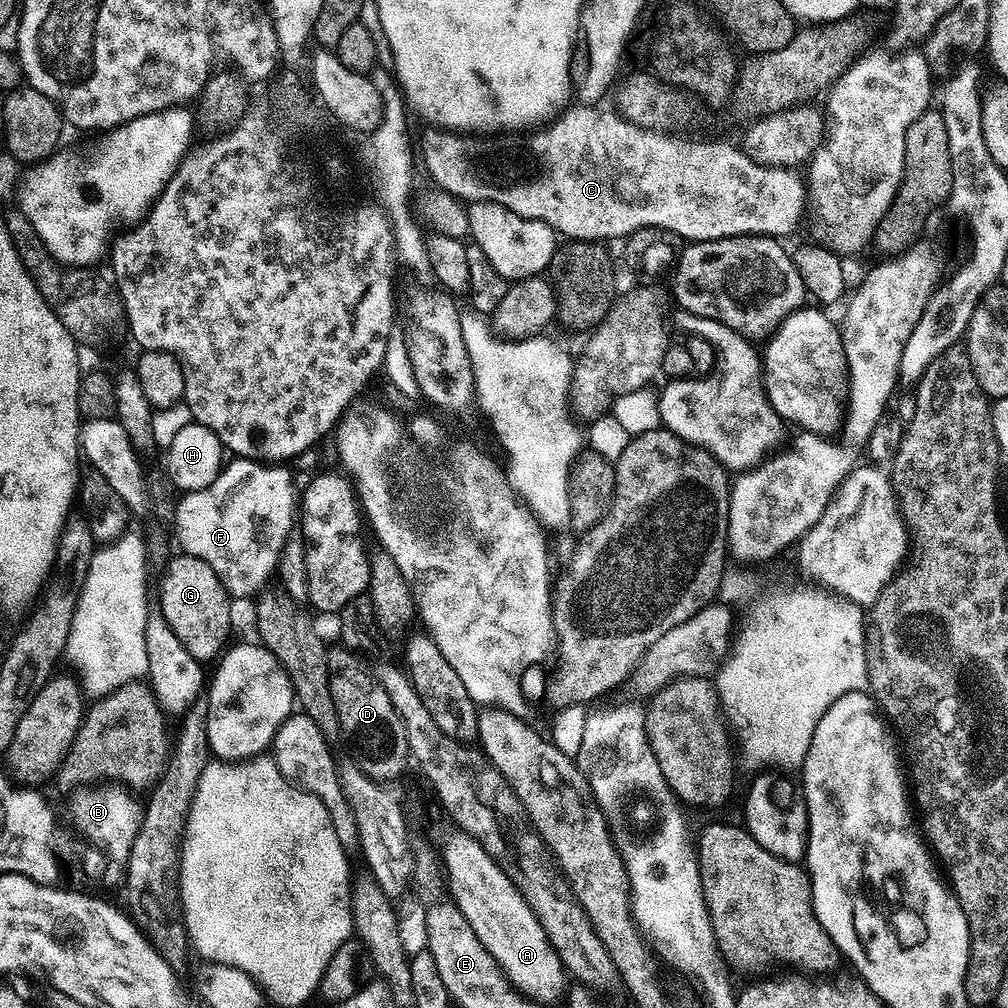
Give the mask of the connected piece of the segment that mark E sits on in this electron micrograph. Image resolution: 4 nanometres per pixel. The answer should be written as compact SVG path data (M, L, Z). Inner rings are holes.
M448 898L438 901L437 904L429 903L425 907L425 918L426 934L428 935L426 950L434 954L434 960L438 962L438 974L442 974L442 982L446 986L446 990L458 1004L463 1000L472 1000L474 988L486 988L486 992L492 992L490 988L506 988L507 976L498 966L498 962L494 962L490 950L486 950L486 946L482 946L482 942L478 942L478 934L474 934L474 930L470 930L470 922L466 922L462 910L456 903Z

